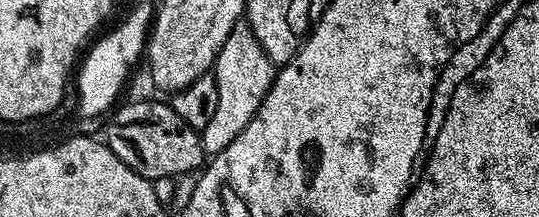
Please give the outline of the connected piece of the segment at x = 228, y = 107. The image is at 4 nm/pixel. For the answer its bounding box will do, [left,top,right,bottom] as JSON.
[199,22,275,158]

